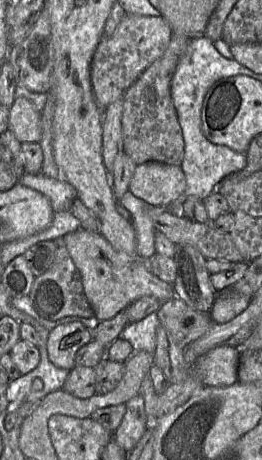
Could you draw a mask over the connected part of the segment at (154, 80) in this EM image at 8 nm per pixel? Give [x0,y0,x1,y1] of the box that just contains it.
[123,33,189,166]

